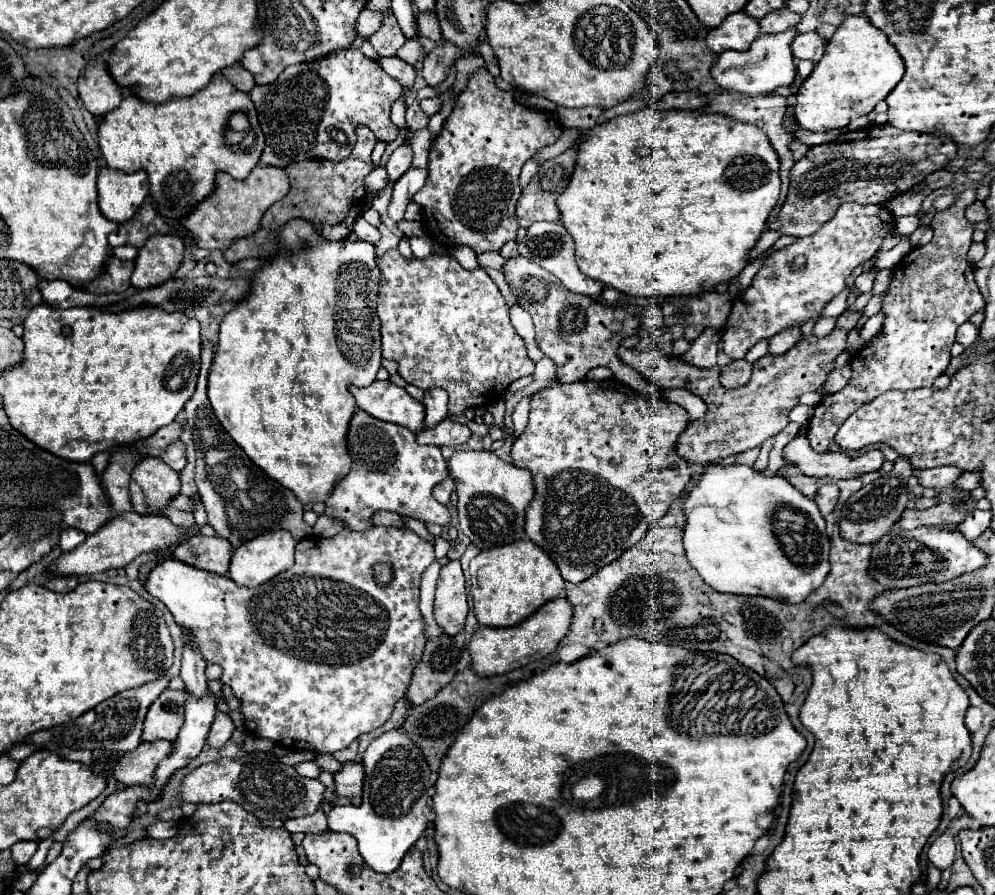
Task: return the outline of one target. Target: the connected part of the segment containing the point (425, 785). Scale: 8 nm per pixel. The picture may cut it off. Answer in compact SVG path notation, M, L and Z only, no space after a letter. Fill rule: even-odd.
M398 729L374 739L364 753L364 801L360 807L334 807L328 815L328 827L336 833L348 833L358 841L366 865L378 873L392 873L404 853L420 839L426 829L424 809L432 795L434 781L420 749Z

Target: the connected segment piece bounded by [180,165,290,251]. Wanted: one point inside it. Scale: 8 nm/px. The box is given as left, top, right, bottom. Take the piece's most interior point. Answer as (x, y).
(233, 210)

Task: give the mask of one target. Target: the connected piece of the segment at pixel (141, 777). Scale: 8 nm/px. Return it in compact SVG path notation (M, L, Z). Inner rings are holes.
M170 741L140 743L132 753L120 753L120 761L114 767L114 777L126 787L154 785L154 771L168 753L172 753Z

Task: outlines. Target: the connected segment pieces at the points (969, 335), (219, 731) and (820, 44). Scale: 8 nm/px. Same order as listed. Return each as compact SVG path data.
M964 323L958 327L958 333L956 333L956 343L964 345L964 347L970 347L978 337L978 327L974 327L972 323Z
M218 711L218 713L216 713L216 719L214 719L214 723L212 723L212 729L210 729L210 733L208 733L208 743L210 743L212 747L220 747L220 745L224 745L224 743L230 739L232 731L234 731L232 717L230 717L226 711Z
M802 33L792 39L790 49L796 59L810 59L816 63L824 55L824 45L826 45L826 41L822 37L818 37L816 33Z

